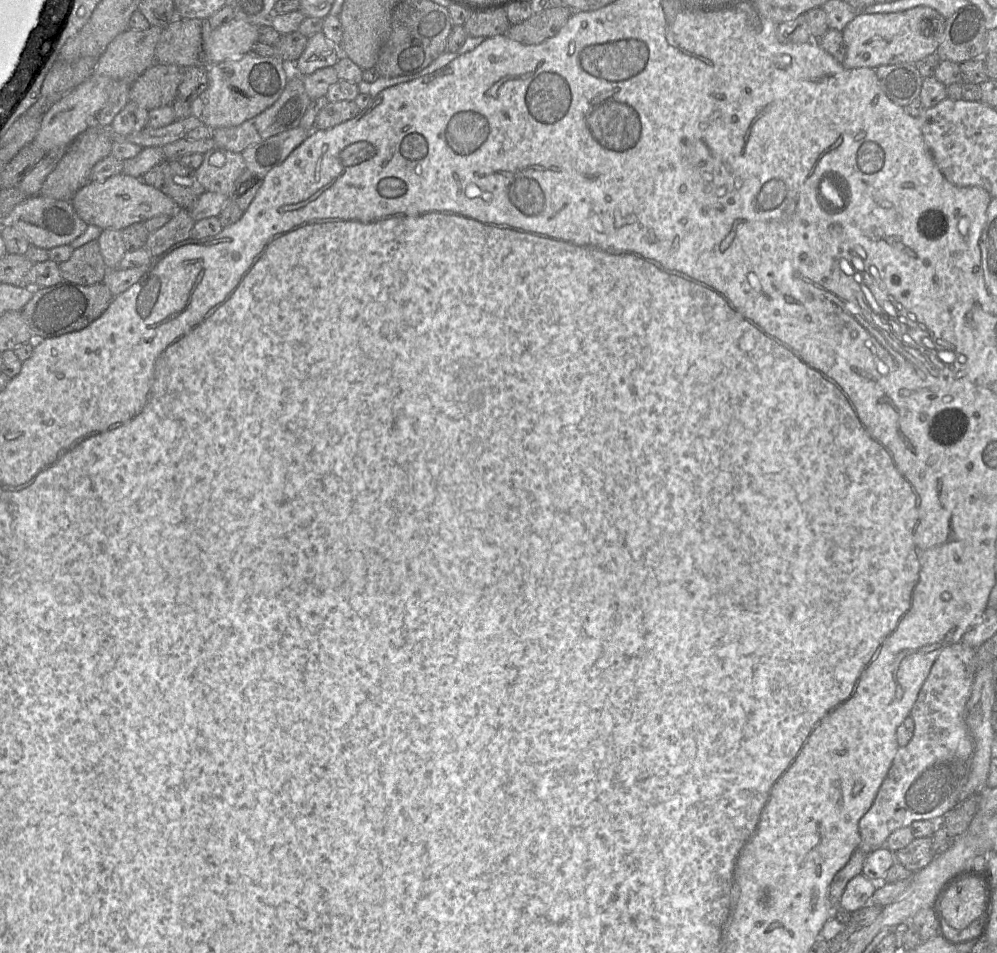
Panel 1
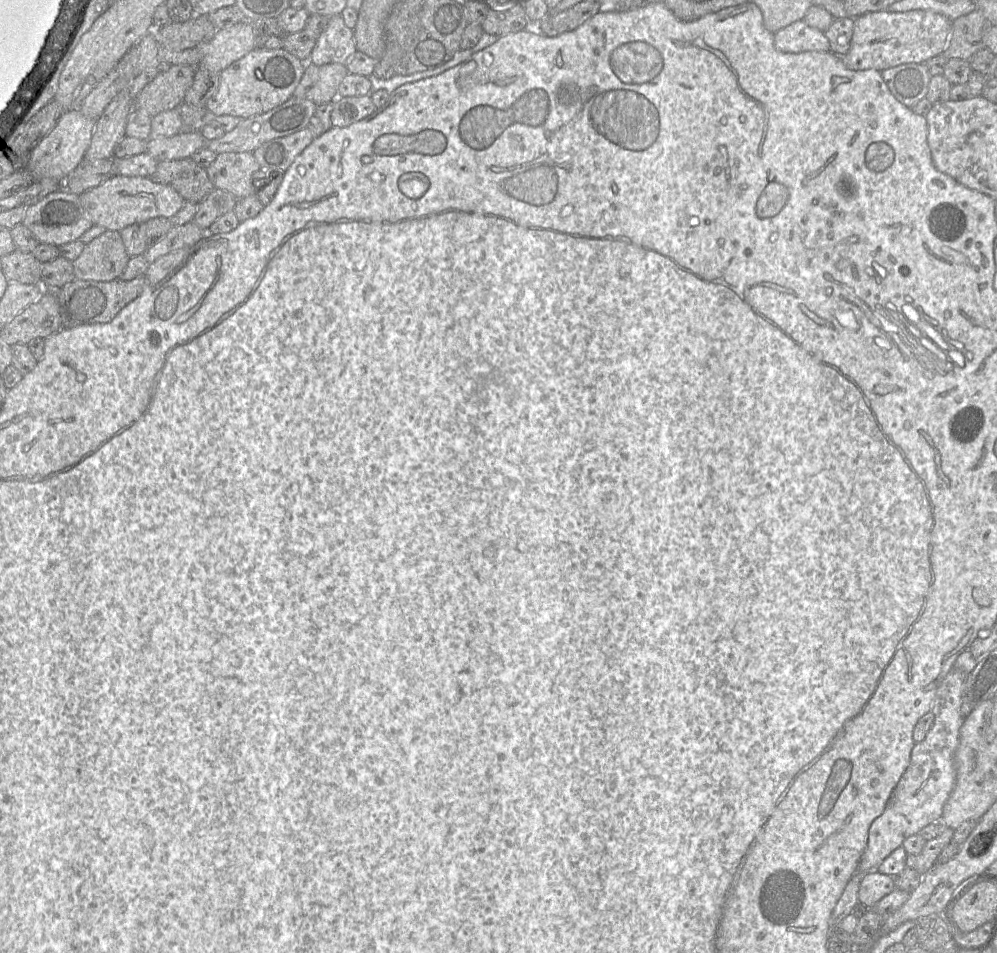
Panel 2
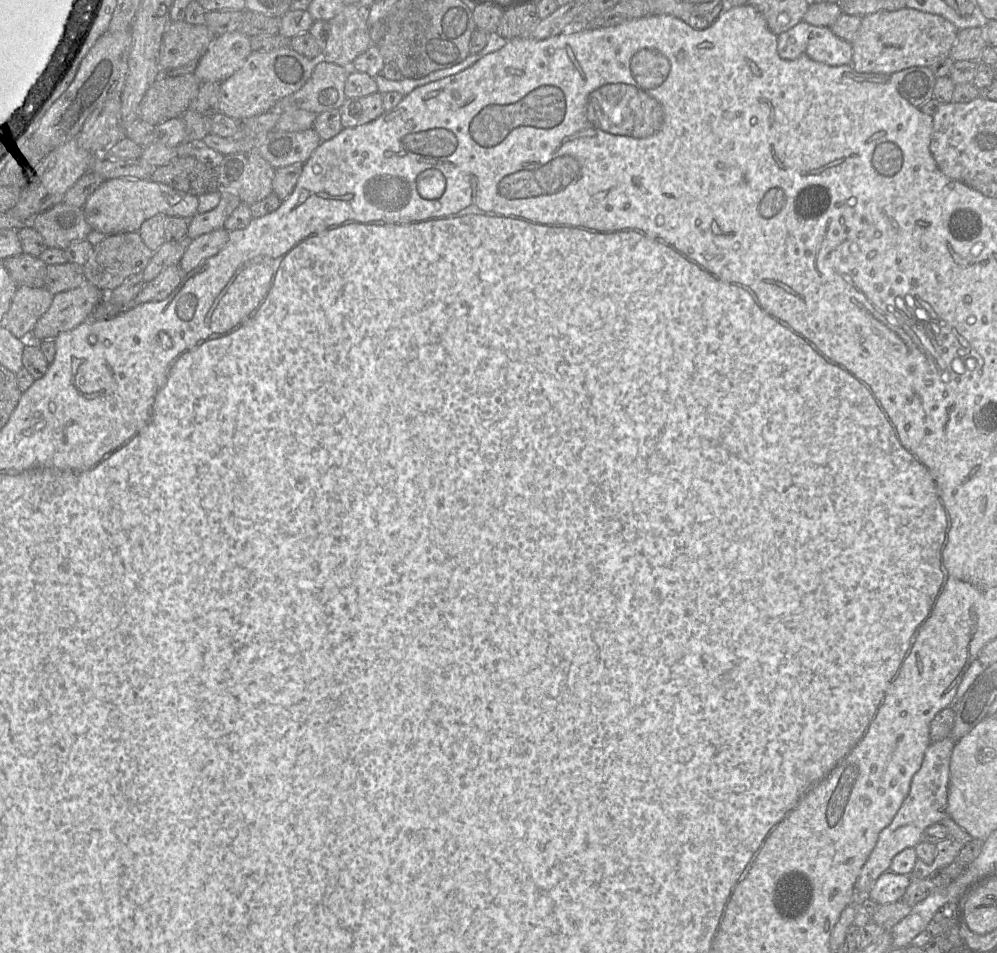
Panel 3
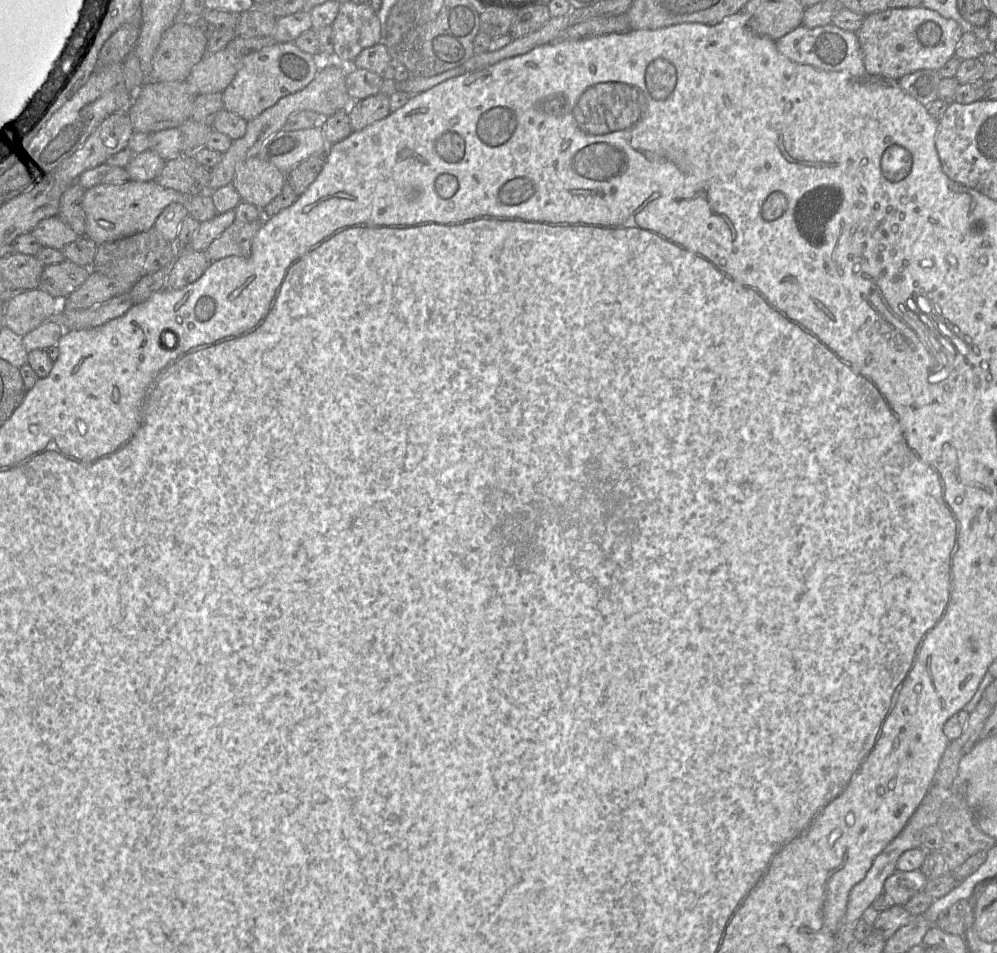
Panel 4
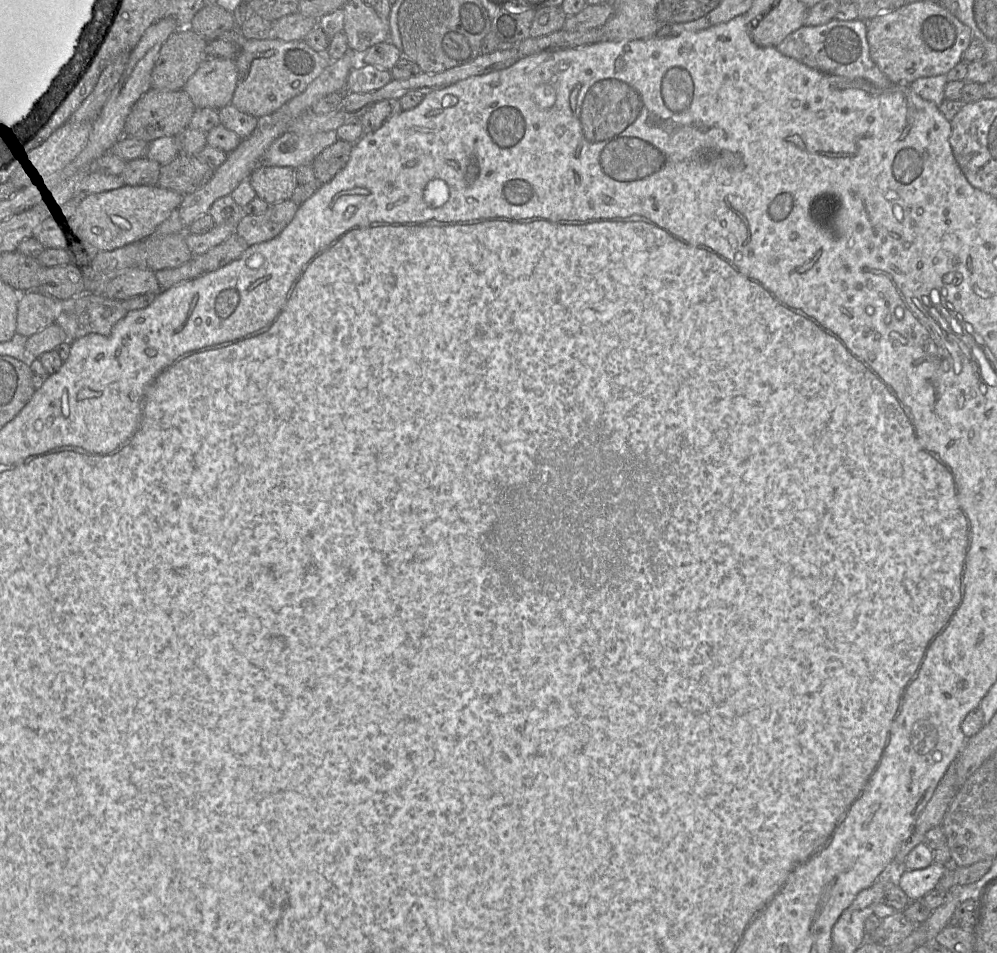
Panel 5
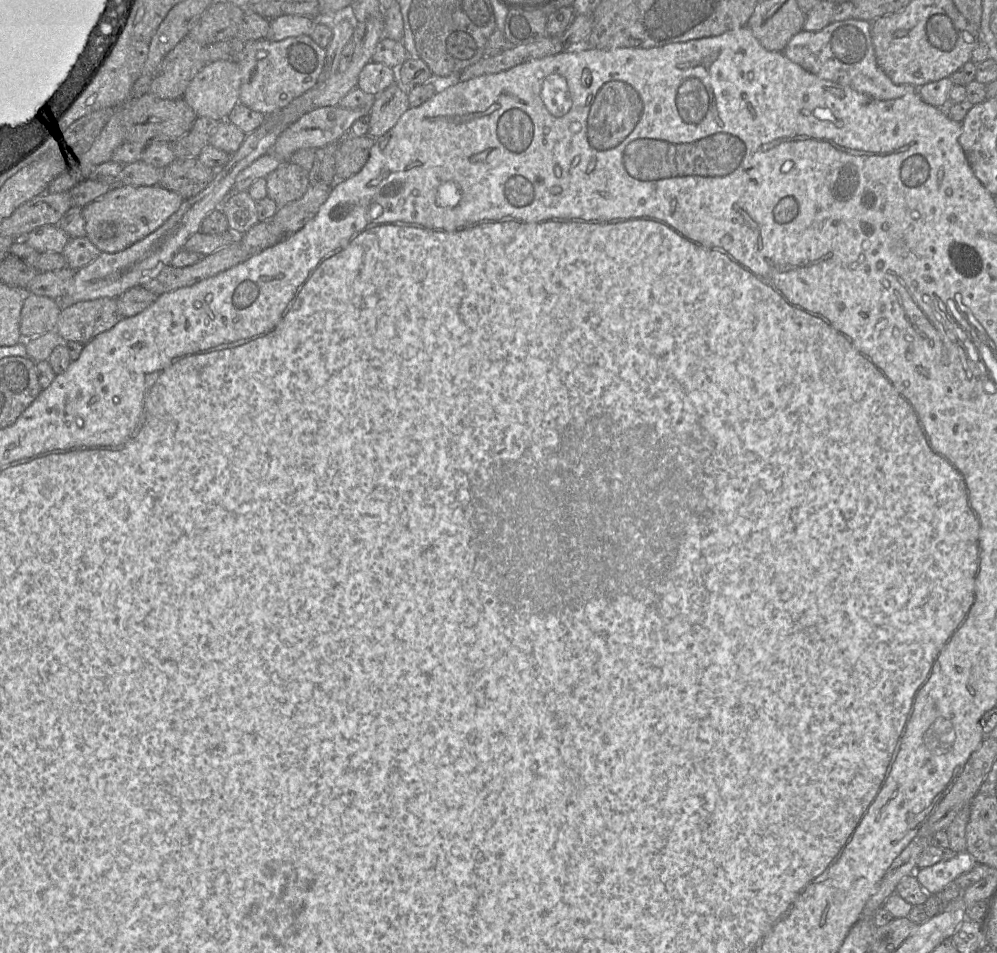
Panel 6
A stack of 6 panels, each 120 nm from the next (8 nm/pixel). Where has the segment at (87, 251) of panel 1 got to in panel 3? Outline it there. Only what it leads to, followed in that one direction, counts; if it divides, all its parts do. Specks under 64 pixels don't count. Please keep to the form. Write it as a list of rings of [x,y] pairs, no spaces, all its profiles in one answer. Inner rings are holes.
[[[137,231],[106,236],[93,245],[89,257],[82,265],[85,282],[93,284],[104,293],[110,292],[130,276],[143,272],[153,254]]]

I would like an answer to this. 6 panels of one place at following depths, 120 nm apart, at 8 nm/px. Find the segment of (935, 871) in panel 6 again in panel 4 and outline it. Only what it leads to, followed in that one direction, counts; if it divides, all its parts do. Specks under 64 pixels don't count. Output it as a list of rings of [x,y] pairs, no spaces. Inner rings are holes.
[[[921,869],[896,870],[886,879],[883,893],[888,895],[894,904],[905,905],[910,898],[924,890],[927,881],[928,879]]]

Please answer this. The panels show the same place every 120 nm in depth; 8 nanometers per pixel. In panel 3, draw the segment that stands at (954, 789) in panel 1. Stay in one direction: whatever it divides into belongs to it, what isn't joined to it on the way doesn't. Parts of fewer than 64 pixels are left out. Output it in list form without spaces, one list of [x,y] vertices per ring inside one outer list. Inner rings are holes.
[[[949,736],[931,743],[927,748],[922,765],[912,779],[907,797],[892,822],[880,832],[877,843],[855,882],[856,899],[867,897],[877,879],[885,872],[890,871],[893,858],[904,849],[915,848],[922,841],[925,829],[940,823],[946,817],[951,754],[955,743]]]

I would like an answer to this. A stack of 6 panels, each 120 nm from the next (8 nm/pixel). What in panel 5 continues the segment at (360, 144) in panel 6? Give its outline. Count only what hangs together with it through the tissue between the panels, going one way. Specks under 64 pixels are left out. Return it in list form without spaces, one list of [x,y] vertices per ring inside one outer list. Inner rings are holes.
[[[338,140],[313,159],[311,164],[319,184],[329,182],[345,167],[350,158],[353,144]]]

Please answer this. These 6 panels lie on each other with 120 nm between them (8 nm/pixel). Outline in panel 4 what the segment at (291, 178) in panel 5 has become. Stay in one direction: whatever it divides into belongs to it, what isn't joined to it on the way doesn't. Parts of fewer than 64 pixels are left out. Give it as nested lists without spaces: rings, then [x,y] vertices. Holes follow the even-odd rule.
[[[258,157],[238,165],[231,184],[241,201],[265,208],[287,184],[287,173]]]

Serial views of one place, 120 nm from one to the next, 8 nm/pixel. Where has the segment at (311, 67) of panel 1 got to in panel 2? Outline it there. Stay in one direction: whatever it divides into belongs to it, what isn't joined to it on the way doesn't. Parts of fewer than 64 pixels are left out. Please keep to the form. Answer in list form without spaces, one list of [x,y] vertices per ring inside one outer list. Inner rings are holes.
[[[341,14],[330,16],[325,30],[316,38],[308,62],[314,65],[346,65],[356,52],[354,31],[347,27]]]

